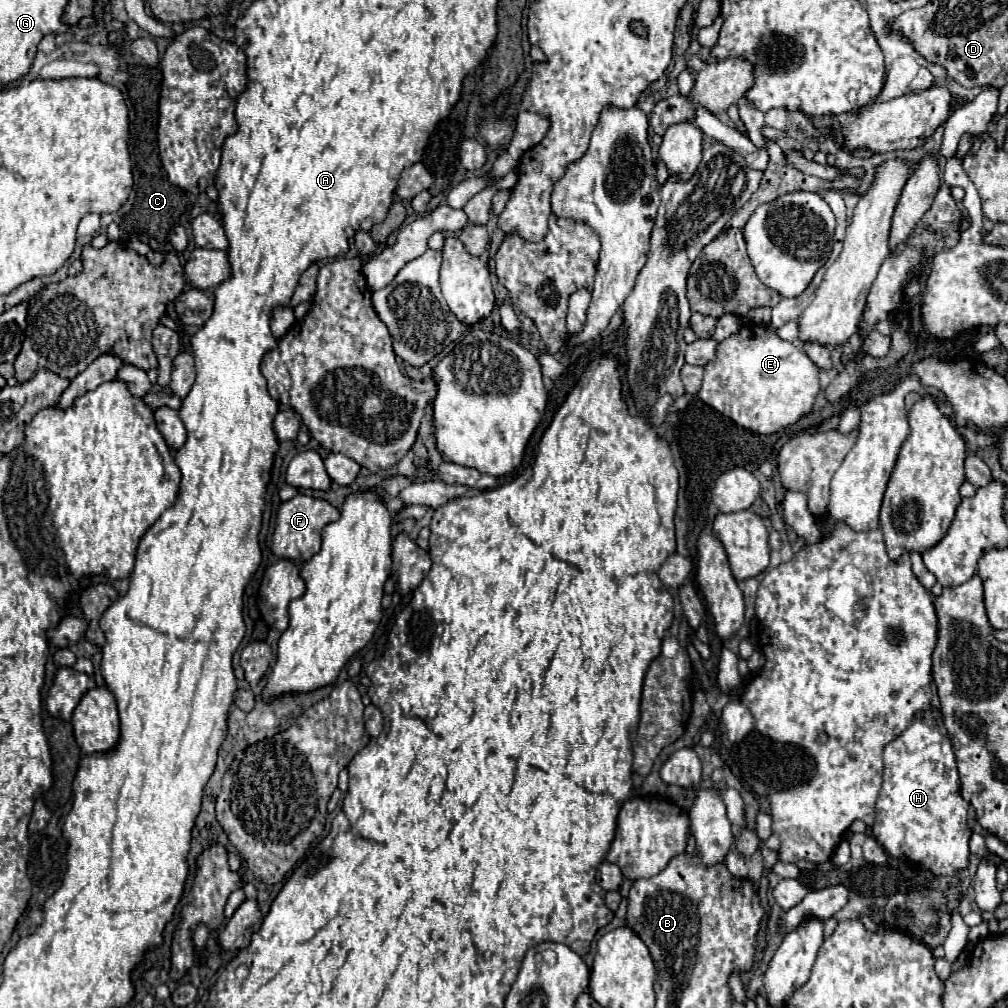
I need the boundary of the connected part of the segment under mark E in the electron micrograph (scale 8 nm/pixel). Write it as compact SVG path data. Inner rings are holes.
M742 324L736 336L728 336L728 340L718 342L716 360L704 366L704 380L698 390L698 396L718 410L720 414L734 420L738 426L752 430L756 434L774 434L794 422L800 416L812 410L814 398L820 392L818 388L818 366L812 364L802 346L794 342L782 340L774 328L764 324Z

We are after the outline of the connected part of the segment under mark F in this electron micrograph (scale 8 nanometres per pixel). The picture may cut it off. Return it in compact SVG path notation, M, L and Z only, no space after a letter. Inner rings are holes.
M296 494L292 500L286 500L278 508L276 528L272 536L272 552L278 558L288 558L294 562L306 562L320 550L322 528L340 518L340 512L326 500L312 498L306 494Z

